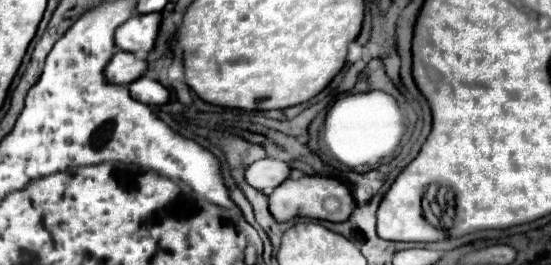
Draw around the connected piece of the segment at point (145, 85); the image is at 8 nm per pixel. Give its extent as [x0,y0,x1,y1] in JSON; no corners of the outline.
[130,76,168,106]

